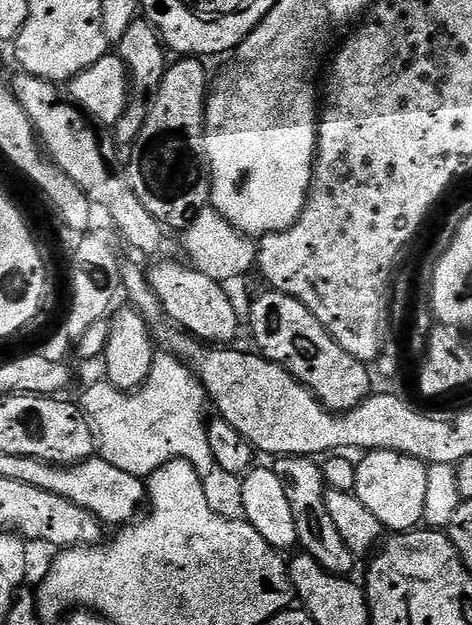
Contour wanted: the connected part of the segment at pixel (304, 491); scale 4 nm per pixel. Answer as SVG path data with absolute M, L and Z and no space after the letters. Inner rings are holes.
M280 456L275 459L274 469L278 480L286 488L286 500L290 500L290 512L294 512L294 524L298 528L298 546L303 553L309 554L327 574L341 576L351 575L358 562L357 555L346 548L342 536L338 536L338 528L334 528L334 520L330 520L330 512L326 512L324 499L326 487L324 472L319 461L312 458L293 458Z

